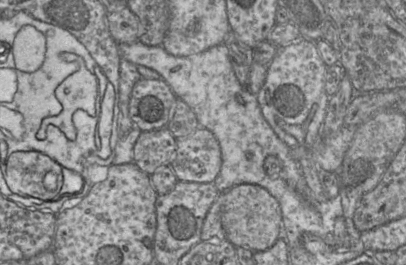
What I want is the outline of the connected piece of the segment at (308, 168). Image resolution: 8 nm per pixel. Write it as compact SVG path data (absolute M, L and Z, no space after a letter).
M300 39L278 47L267 67L264 85L257 94L261 112L275 134L292 151L307 185L315 199L321 203L329 200L320 180L321 171L309 155L309 149L318 139L323 126L329 96L326 92L327 66L322 60L316 42Z

